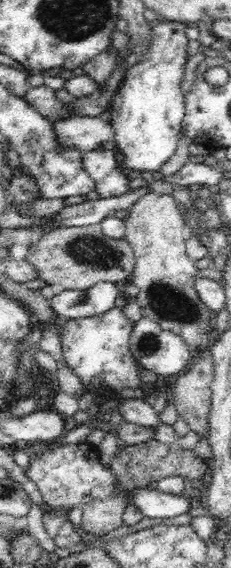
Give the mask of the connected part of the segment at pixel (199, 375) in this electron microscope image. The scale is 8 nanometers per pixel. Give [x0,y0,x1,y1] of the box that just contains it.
[173,347,215,441]

